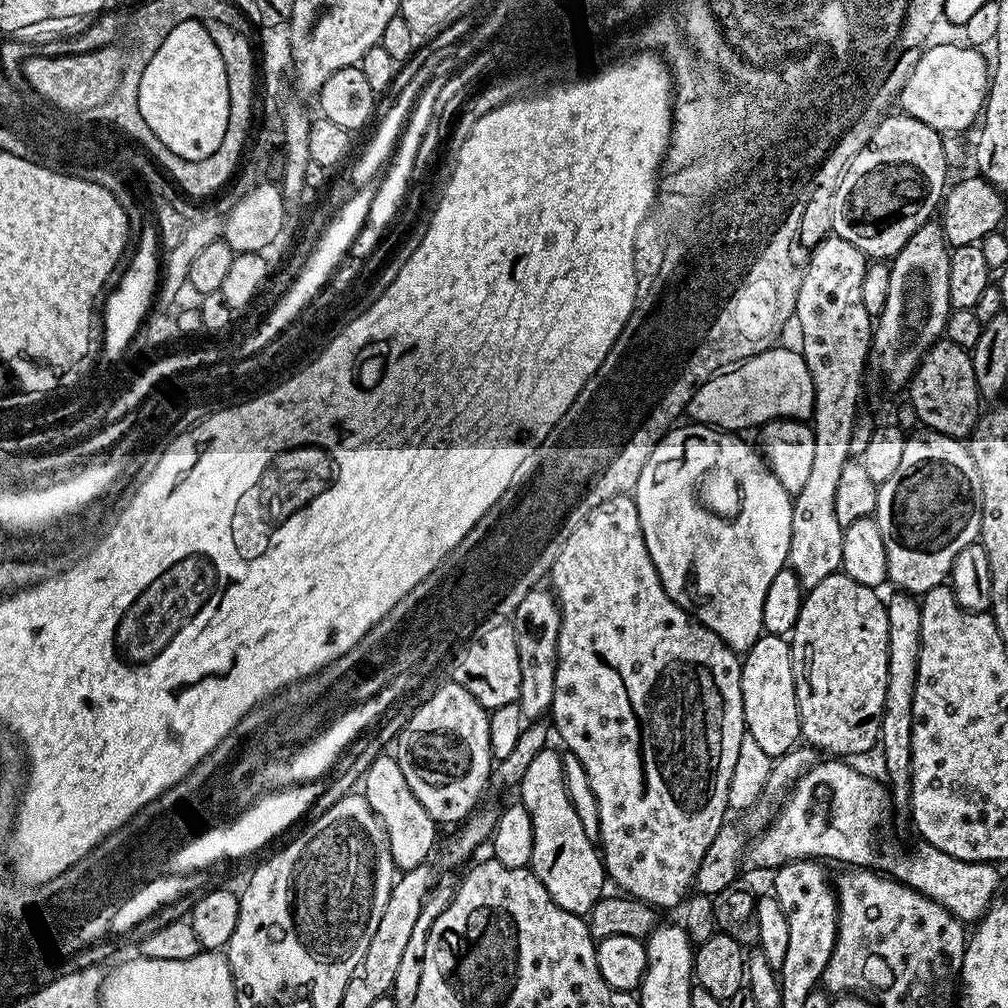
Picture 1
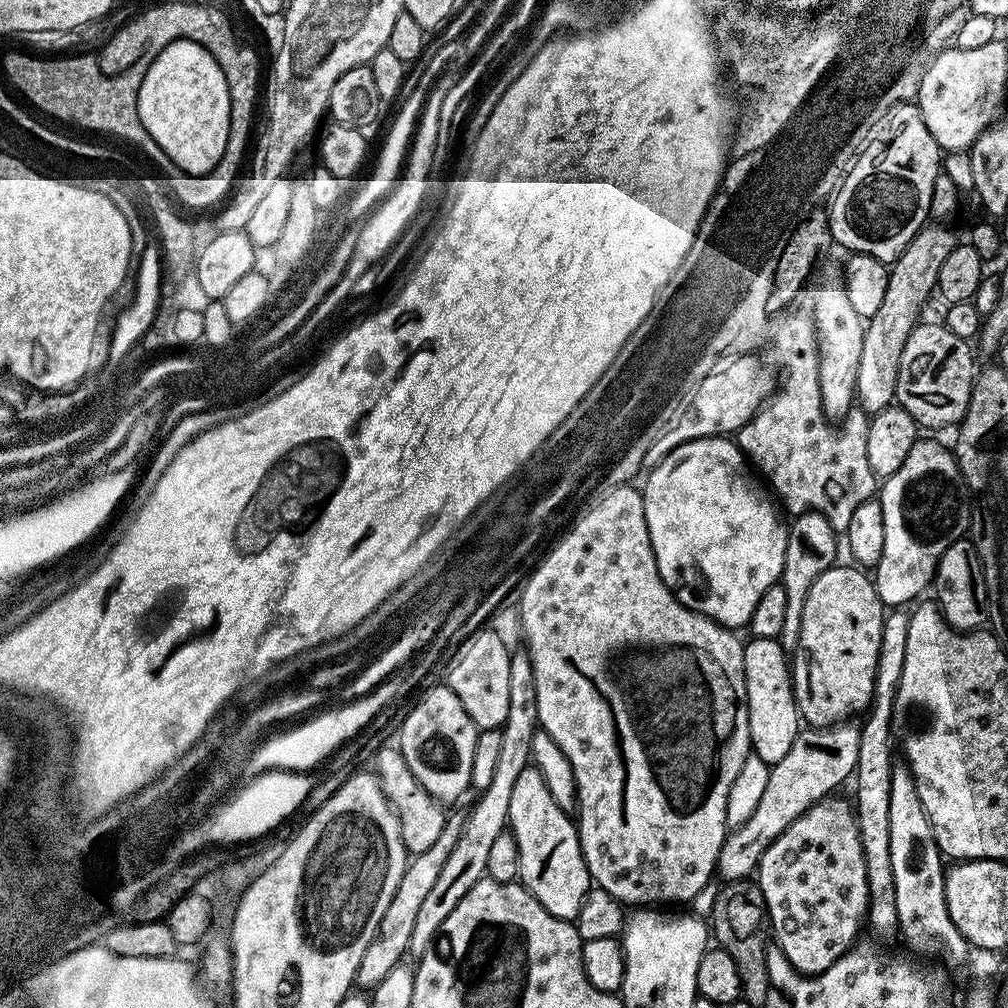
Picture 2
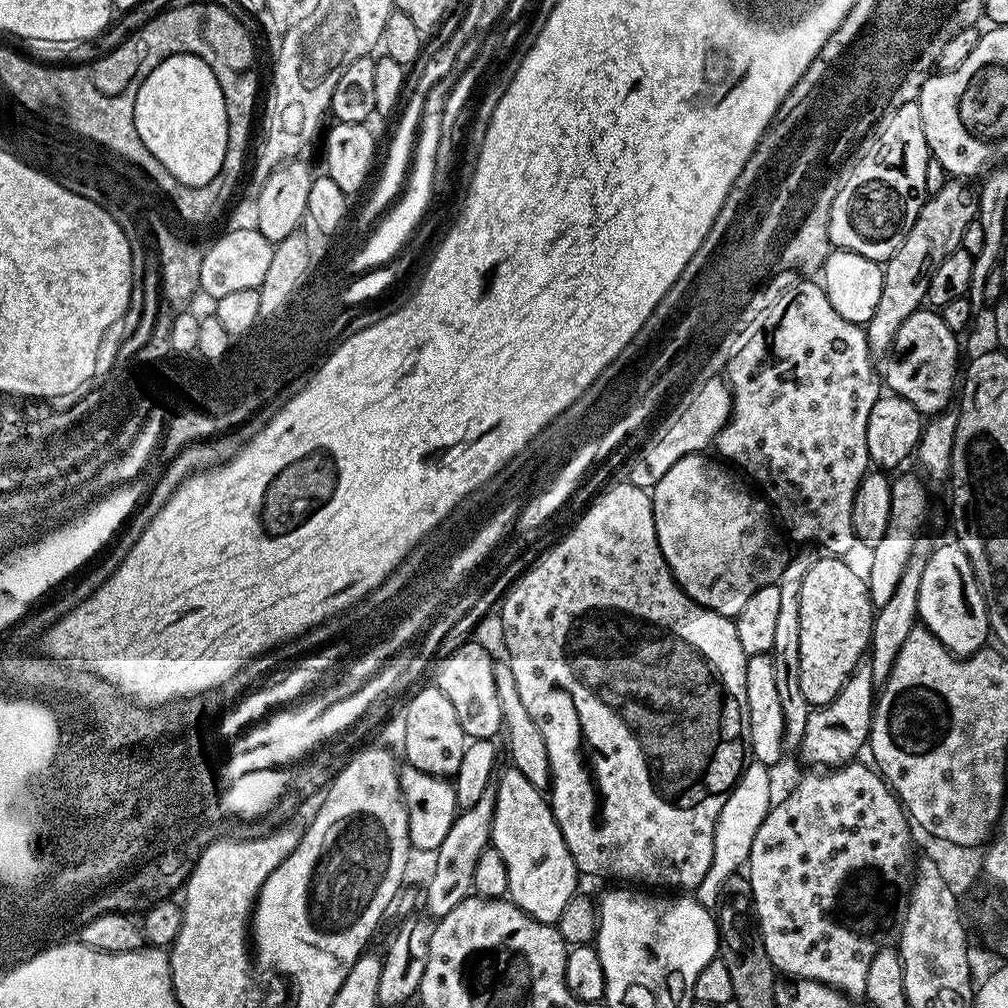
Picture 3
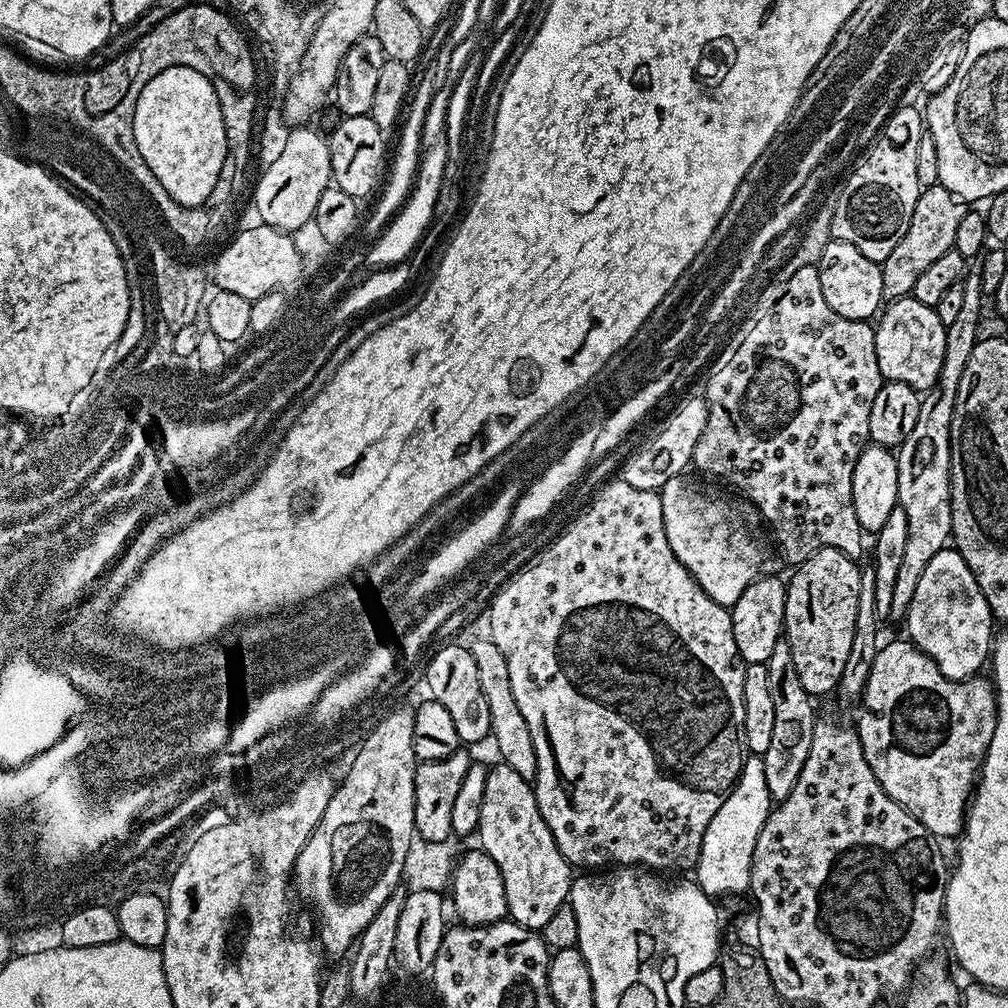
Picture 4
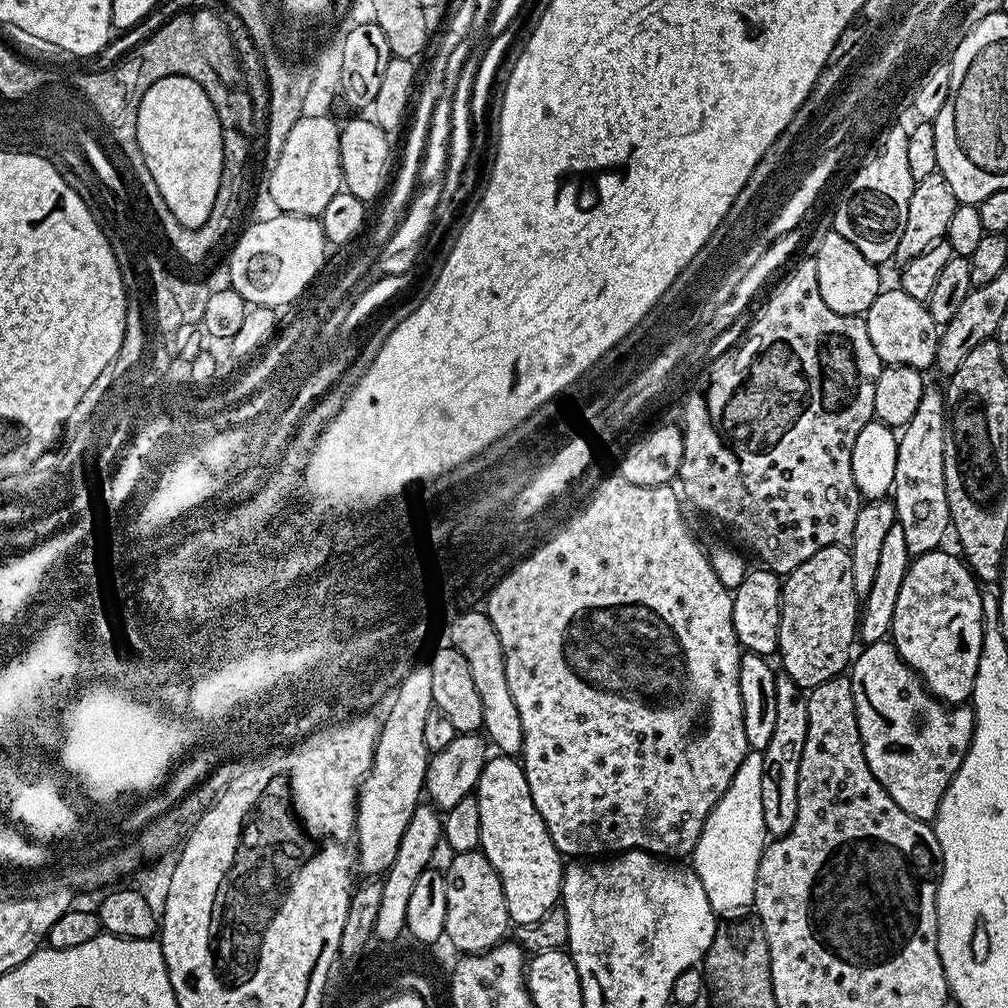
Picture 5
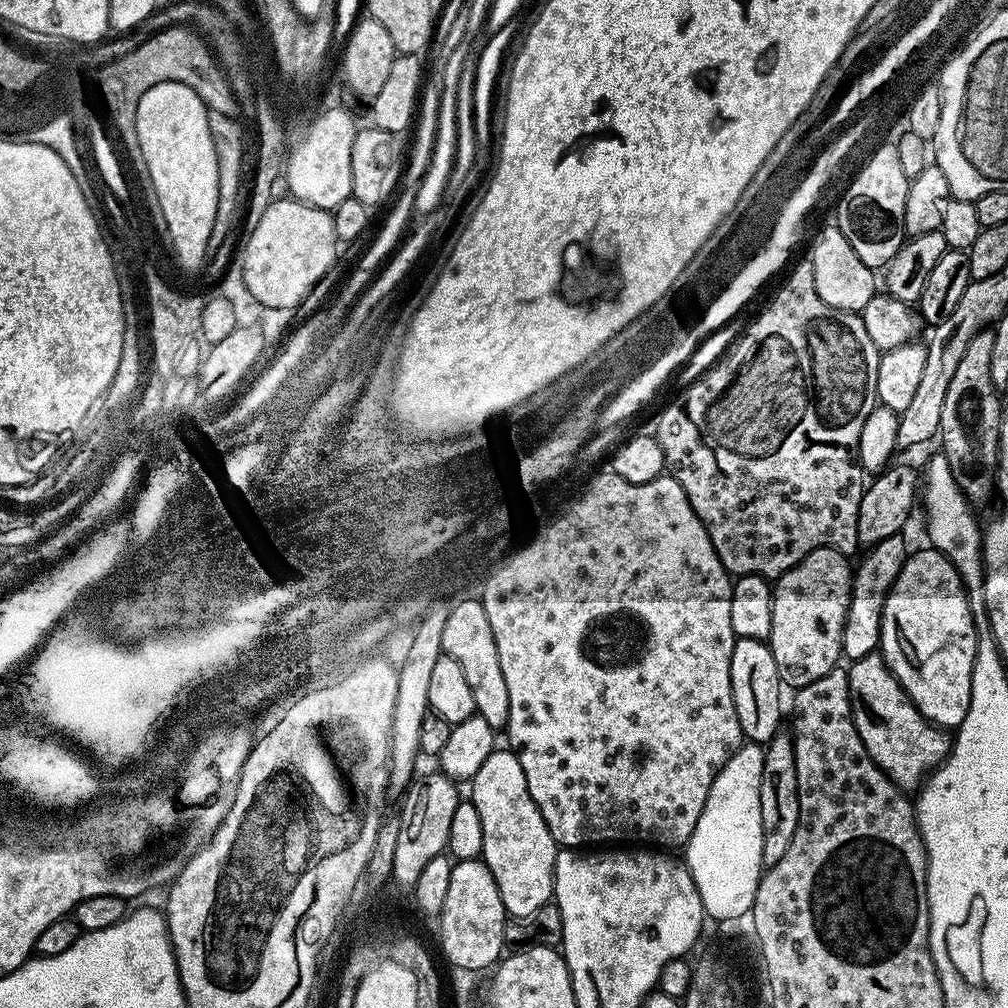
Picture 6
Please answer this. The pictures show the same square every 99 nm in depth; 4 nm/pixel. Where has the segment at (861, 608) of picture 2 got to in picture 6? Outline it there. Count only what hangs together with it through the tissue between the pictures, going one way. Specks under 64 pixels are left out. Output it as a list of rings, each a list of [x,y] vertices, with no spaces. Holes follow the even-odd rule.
[[[816,548],[802,562],[782,574],[772,590],[770,634],[766,641],[774,654],[781,685],[795,690],[818,682],[842,660],[842,630],[852,597],[853,565],[837,548]]]

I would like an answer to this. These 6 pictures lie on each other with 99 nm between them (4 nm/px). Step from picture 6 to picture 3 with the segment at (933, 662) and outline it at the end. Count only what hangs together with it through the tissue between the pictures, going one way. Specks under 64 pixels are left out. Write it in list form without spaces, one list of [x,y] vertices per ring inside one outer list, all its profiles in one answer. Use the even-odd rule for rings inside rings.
[[[955,542],[936,544],[926,562],[926,570],[922,570],[922,586],[918,586],[918,610],[916,611],[919,623],[928,628],[956,656],[961,658],[973,656],[974,653],[985,647],[990,640],[988,627],[988,607],[984,601],[984,592],[980,583],[976,581],[976,571],[962,546]]]

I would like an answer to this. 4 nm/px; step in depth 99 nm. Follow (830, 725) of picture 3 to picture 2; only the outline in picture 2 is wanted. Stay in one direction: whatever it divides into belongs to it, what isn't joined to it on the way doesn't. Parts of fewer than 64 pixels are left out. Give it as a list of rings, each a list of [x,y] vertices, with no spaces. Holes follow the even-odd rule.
[[[841,722],[830,728],[808,726],[800,731],[786,758],[769,767],[766,791],[754,814],[725,836],[716,872],[724,875],[725,881],[751,877],[770,842],[787,830],[805,810],[813,808],[819,800],[831,797],[835,793],[832,791],[855,773],[859,741],[860,724],[856,722]]]

